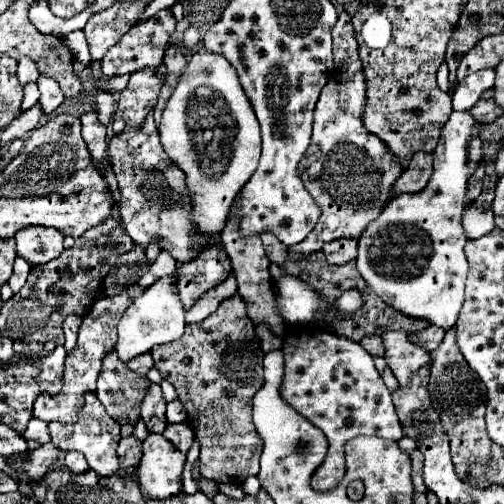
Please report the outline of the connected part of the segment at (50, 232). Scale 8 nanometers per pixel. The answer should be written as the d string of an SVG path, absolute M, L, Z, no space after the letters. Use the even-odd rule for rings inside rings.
M25 227L17 231L17 255L37 267L57 259L63 251L63 233L53 227Z

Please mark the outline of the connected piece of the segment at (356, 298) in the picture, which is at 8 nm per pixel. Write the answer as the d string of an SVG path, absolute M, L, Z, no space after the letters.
M349 289L349 291L345 291L345 293L341 295L341 299L335 303L335 307L337 307L337 313L343 315L343 313L353 313L353 311L357 311L357 309L361 307L361 303L363 303L361 293L359 293L357 289Z

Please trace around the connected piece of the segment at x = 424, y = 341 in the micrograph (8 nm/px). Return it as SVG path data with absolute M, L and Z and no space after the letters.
M429 325L427 329L423 329L423 331L419 331L419 333L409 335L409 341L411 341L411 343L417 343L419 347L423 347L425 351L429 351L429 353L431 353L431 351L433 351L441 341L443 341L443 335L445 335L445 331L443 331L443 329Z

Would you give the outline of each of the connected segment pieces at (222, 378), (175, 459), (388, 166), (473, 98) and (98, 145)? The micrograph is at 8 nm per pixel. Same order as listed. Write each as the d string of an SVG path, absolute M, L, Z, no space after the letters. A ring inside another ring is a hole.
M235 293L221 301L219 309L203 323L185 325L185 333L177 341L153 347L151 355L187 409L189 425L201 443L201 475L215 483L233 485L243 485L247 477L257 475L261 439L253 431L251 401L263 383L263 351L241 295Z
M151 433L143 441L143 459L137 467L141 491L157 499L169 499L181 491L181 473L187 457L163 435Z
M361 71L355 75L333 75L321 91L315 107L311 145L301 159L299 175L303 177L309 193L321 203L323 215L305 241L289 247L289 257L293 261L321 251L327 241L341 237L357 239L387 205L391 187L403 171L399 159L387 149L387 145L365 129L361 119L363 107L365 79Z
M483 69L467 75L463 81L459 81L457 91L453 93L453 109L469 111L481 97L481 93L494 86L495 78L493 69Z
M87 111L81 117L81 123L83 123L83 139L85 139L93 159L97 159L97 161L107 159L105 127L101 127L101 123L97 123L97 115L93 115L93 111Z

